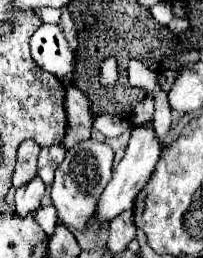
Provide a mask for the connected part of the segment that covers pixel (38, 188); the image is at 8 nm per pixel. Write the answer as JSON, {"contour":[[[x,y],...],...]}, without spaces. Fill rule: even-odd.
{"contour":[[[34,178],[32,182],[24,184],[22,188],[16,190],[16,214],[18,216],[28,216],[40,208],[40,200],[44,194],[44,184],[40,178]]]}

